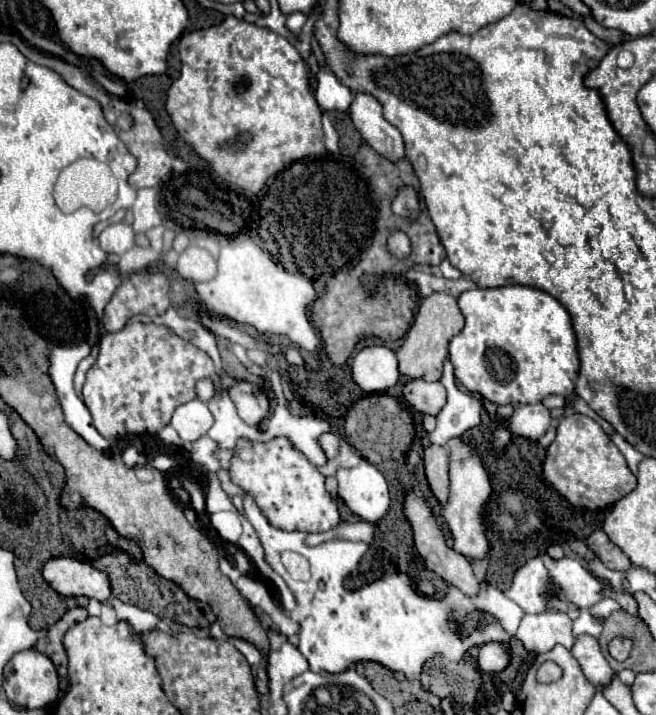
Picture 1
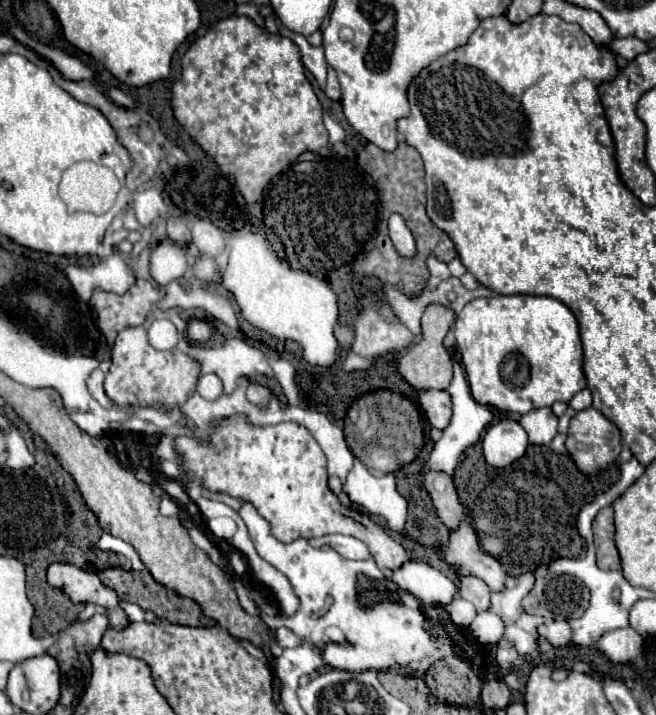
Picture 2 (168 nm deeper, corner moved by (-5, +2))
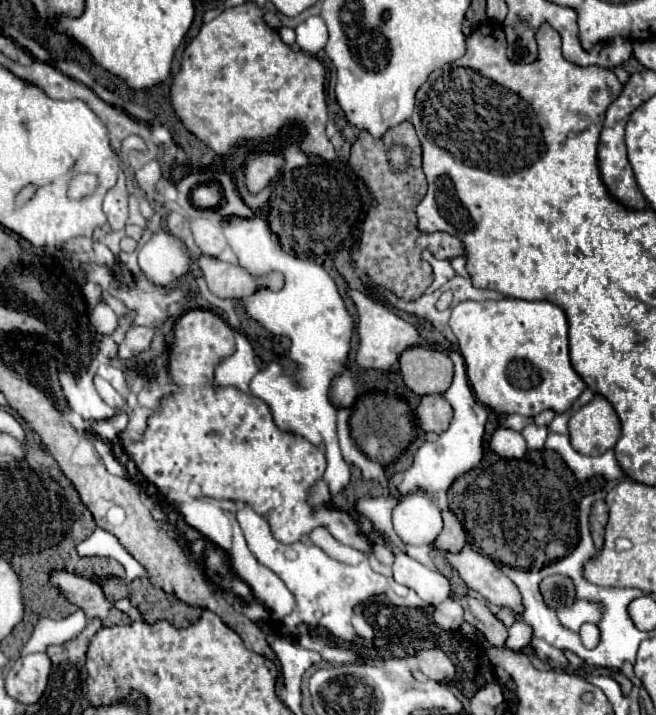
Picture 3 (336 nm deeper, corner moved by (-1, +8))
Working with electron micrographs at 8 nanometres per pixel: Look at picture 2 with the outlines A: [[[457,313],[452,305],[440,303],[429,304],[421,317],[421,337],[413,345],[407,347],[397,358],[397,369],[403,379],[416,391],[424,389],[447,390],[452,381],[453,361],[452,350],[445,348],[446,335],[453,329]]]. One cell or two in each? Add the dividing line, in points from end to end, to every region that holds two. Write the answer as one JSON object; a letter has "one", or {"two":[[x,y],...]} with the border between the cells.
{"A":"one"}

